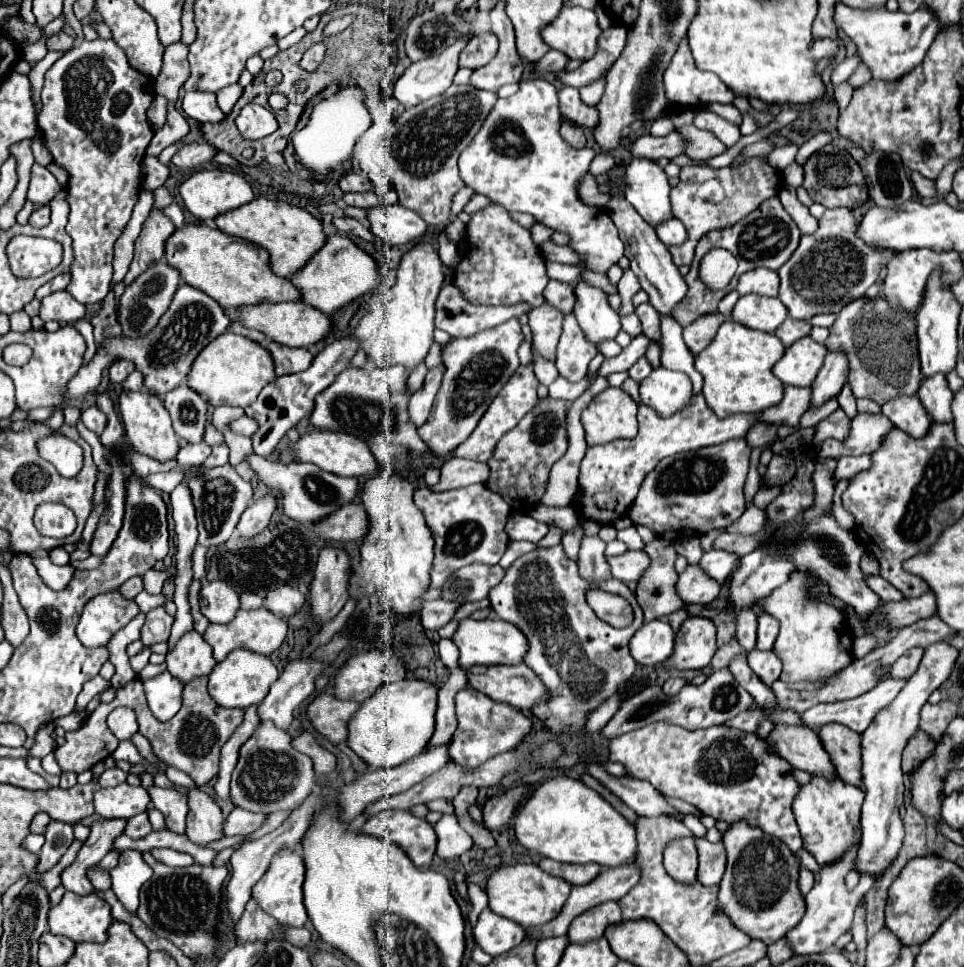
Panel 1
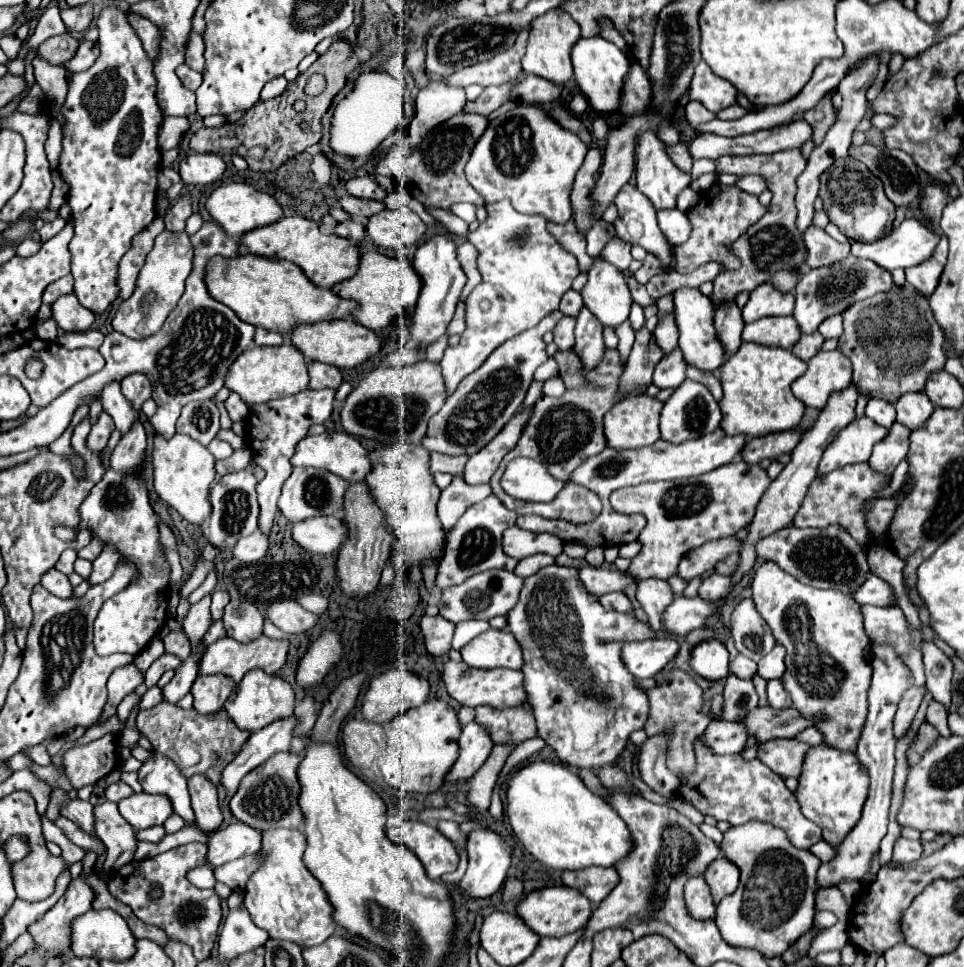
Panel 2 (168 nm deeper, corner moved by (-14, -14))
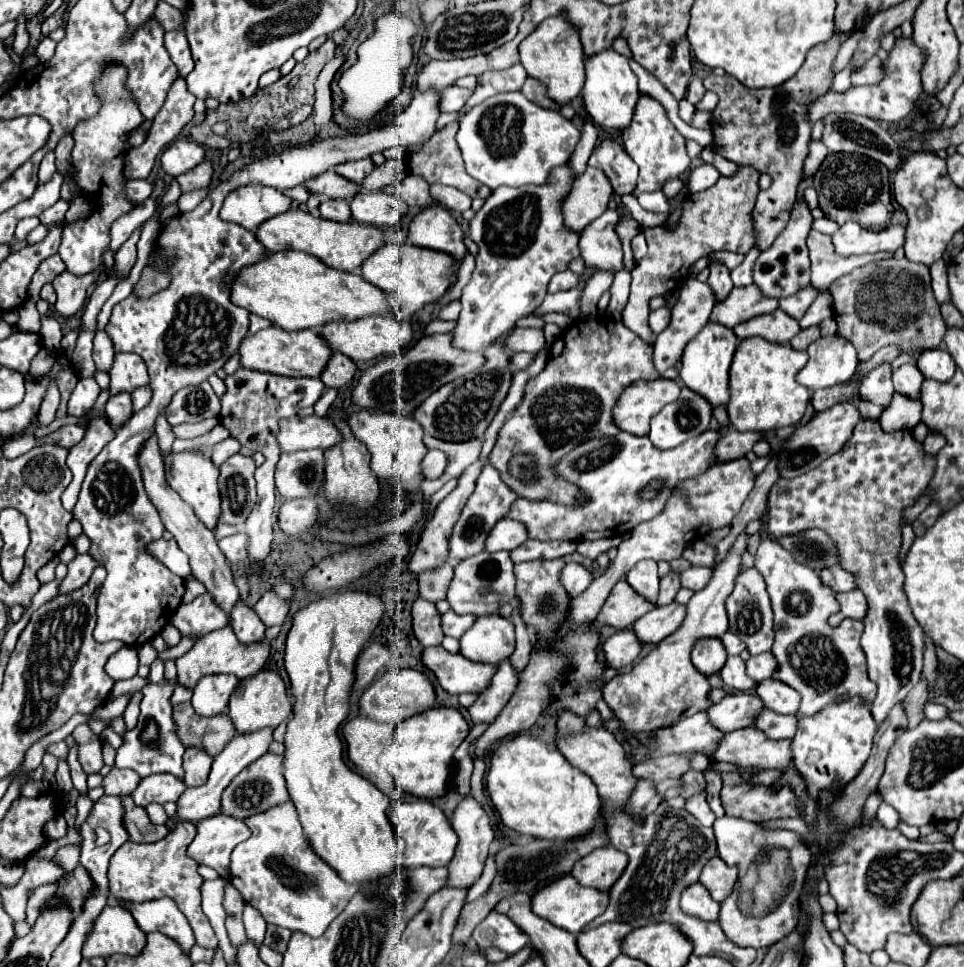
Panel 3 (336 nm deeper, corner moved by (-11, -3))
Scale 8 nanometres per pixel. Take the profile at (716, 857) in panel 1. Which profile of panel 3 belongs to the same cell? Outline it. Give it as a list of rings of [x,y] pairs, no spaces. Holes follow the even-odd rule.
[[[713,857],[701,873],[699,883],[705,885],[705,889],[711,893],[715,901],[725,901],[729,893],[733,891],[733,885],[737,881],[737,867],[729,867],[721,857]]]

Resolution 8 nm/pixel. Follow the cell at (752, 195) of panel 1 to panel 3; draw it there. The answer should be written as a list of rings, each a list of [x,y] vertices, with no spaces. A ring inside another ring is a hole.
[[[739,167],[739,171],[731,177],[719,177],[719,181],[695,195],[687,195],[683,201],[681,217],[675,229],[665,225],[647,227],[643,235],[647,235],[647,255],[637,261],[631,271],[631,295],[621,313],[621,321],[641,339],[653,343],[653,333],[647,325],[649,315],[649,299],[669,293],[677,289],[677,285],[687,277],[687,269],[695,263],[695,257],[705,257],[715,251],[733,251],[747,253],[755,245],[755,229],[753,229],[753,205],[759,193],[759,171],[753,167]]]

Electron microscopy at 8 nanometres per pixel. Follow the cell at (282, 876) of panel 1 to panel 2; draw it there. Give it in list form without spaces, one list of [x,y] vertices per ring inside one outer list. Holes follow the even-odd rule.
[[[276,828],[276,830],[264,832],[262,834],[262,852],[266,852],[268,856],[264,858],[262,866],[248,880],[246,890],[244,890],[244,904],[246,904],[254,924],[264,928],[270,934],[270,938],[292,940],[292,942],[302,944],[302,946],[308,948],[308,946],[318,946],[326,938],[330,938],[336,924],[332,922],[332,906],[328,904],[320,882],[310,874],[310,870],[302,862],[304,850],[306,850],[306,838],[304,838],[304,834],[300,830]]]

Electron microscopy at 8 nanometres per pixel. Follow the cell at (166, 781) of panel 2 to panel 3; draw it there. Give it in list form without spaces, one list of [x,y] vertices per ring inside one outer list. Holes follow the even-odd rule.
[[[159,681],[155,685],[145,685],[141,689],[143,701],[141,701],[141,715],[135,725],[135,729],[127,731],[123,735],[123,745],[117,749],[115,765],[117,769],[133,769],[141,777],[147,777],[149,773],[173,773],[177,777],[183,777],[183,751],[185,747],[181,745],[177,737],[177,723],[173,721],[173,707],[169,703],[169,697],[173,693],[173,687],[177,681]]]

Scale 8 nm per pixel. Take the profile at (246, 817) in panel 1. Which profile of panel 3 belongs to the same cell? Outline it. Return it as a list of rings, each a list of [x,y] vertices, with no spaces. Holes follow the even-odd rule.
[[[219,813],[197,823],[197,835],[187,851],[199,865],[213,867],[221,877],[229,877],[229,855],[247,837],[249,829],[243,821]]]

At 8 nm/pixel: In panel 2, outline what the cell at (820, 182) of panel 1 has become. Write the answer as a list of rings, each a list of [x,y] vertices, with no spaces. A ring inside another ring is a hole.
[[[840,158],[820,176],[820,198],[824,200],[824,210],[842,234],[860,242],[874,242],[882,238],[890,222],[894,220],[894,204],[886,198],[884,188],[872,172],[854,158]]]

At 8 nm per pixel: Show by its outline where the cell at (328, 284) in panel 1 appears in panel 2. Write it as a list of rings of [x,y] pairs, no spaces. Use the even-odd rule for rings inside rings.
[[[362,252],[356,276],[342,280],[340,284],[334,284],[332,292],[336,292],[340,298],[356,302],[352,318],[356,318],[358,324],[364,324],[370,330],[378,330],[390,326],[396,318],[406,316],[410,308],[414,308],[420,294],[420,276],[414,272],[406,258],[392,258],[378,252]]]

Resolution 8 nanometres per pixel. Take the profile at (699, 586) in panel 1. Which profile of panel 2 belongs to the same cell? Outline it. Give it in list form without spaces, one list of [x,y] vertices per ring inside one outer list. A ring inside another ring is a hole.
[[[676,596],[664,612],[662,628],[674,636],[684,636],[696,628],[704,628],[704,620],[712,616],[712,608],[716,608],[712,600],[700,600],[700,596]]]

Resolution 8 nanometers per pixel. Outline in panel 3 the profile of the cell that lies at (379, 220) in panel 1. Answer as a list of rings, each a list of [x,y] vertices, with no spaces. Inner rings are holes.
[[[363,191],[357,193],[351,201],[351,219],[367,225],[395,225],[407,213],[407,205],[395,195],[383,191]]]

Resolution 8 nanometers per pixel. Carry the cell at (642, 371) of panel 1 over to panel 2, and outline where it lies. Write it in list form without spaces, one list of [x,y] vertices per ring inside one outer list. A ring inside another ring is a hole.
[[[676,348],[674,352],[670,352],[668,356],[664,356],[660,362],[658,362],[658,366],[656,366],[656,370],[654,370],[654,380],[652,380],[652,384],[654,386],[658,386],[660,390],[664,390],[664,388],[676,388],[678,384],[682,384],[684,382],[684,368],[686,368],[686,362],[684,362],[684,358],[682,358],[682,352],[680,352],[680,348]]]

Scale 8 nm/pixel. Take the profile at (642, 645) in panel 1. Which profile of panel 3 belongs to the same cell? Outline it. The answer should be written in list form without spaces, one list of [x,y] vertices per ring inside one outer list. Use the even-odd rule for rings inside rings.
[[[625,629],[625,631],[615,631],[609,639],[605,639],[601,643],[601,651],[607,667],[623,669],[639,657],[641,643],[637,641],[635,633],[631,633],[631,629]]]

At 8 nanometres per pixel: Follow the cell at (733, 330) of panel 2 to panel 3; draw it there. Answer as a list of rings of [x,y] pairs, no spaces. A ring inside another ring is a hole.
[[[711,263],[709,265],[711,269],[711,275],[709,275],[709,285],[713,287],[715,295],[717,295],[717,301],[723,301],[729,291],[733,289],[733,281],[729,277],[729,269],[723,265],[723,263]]]

